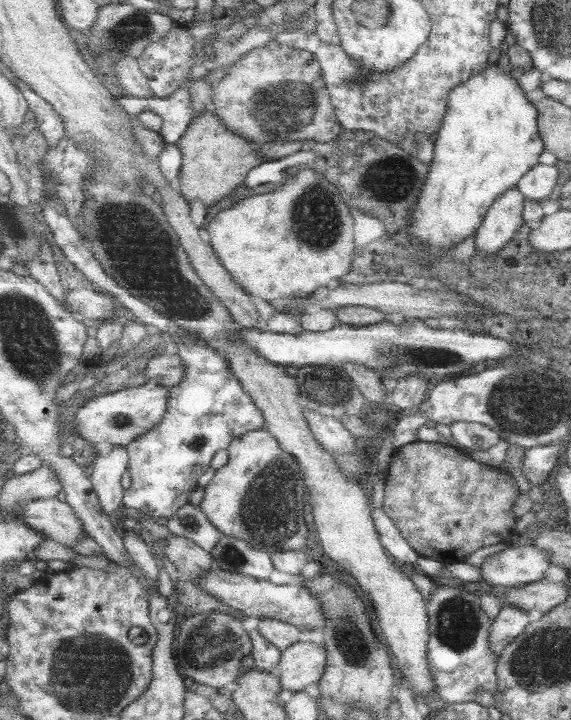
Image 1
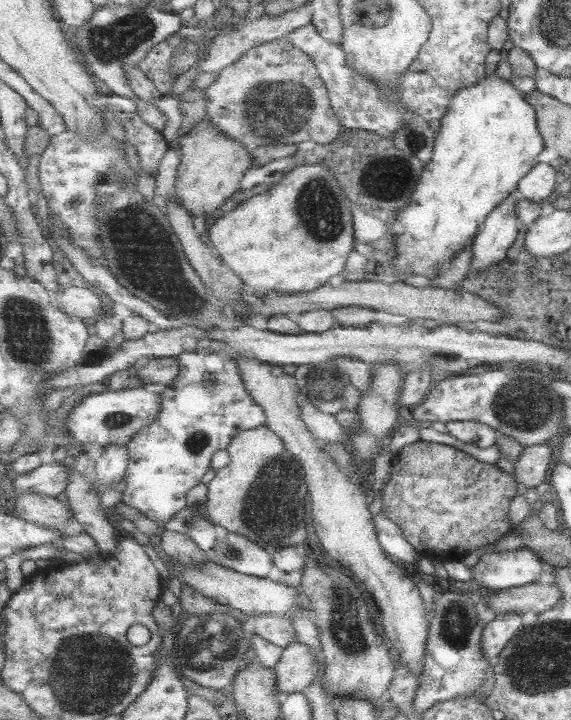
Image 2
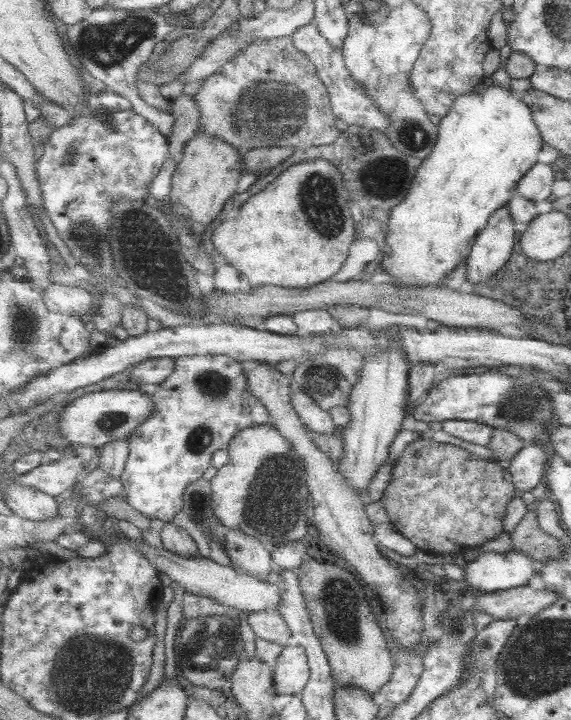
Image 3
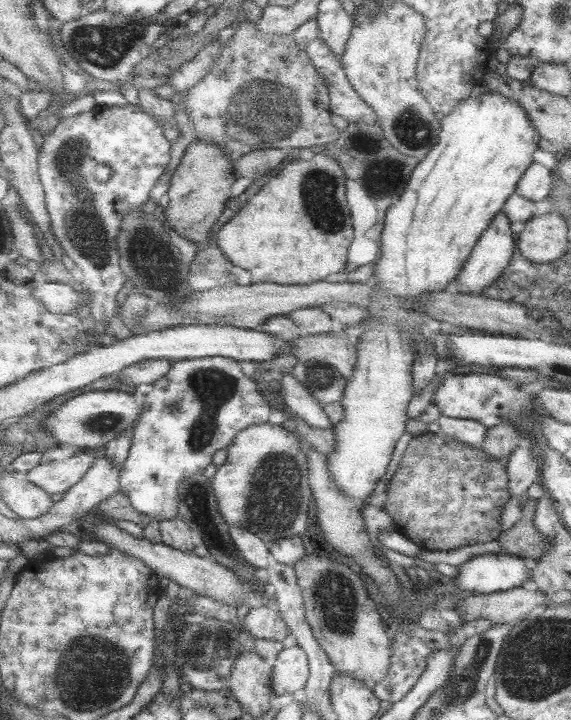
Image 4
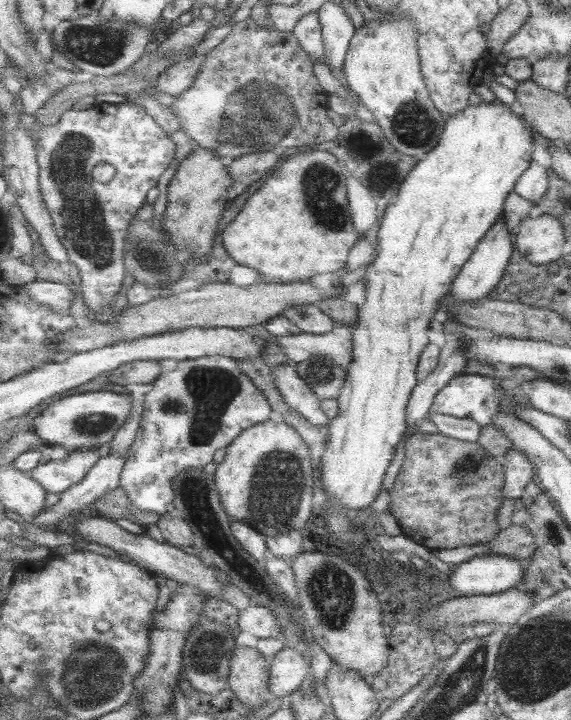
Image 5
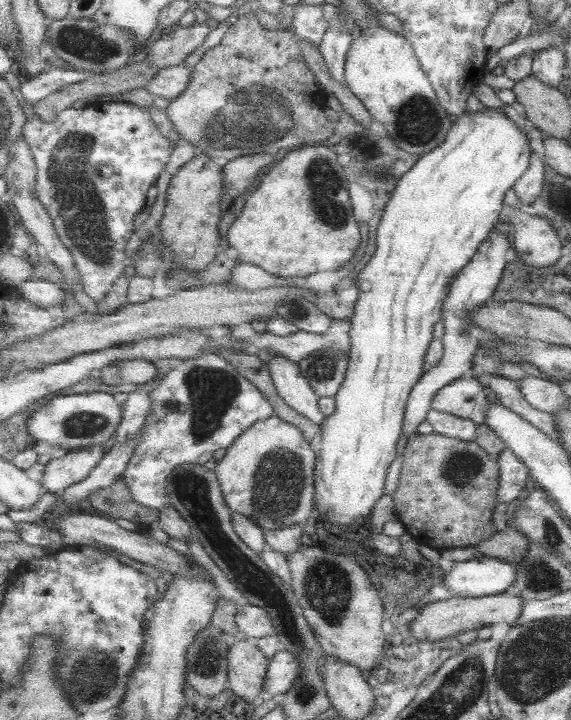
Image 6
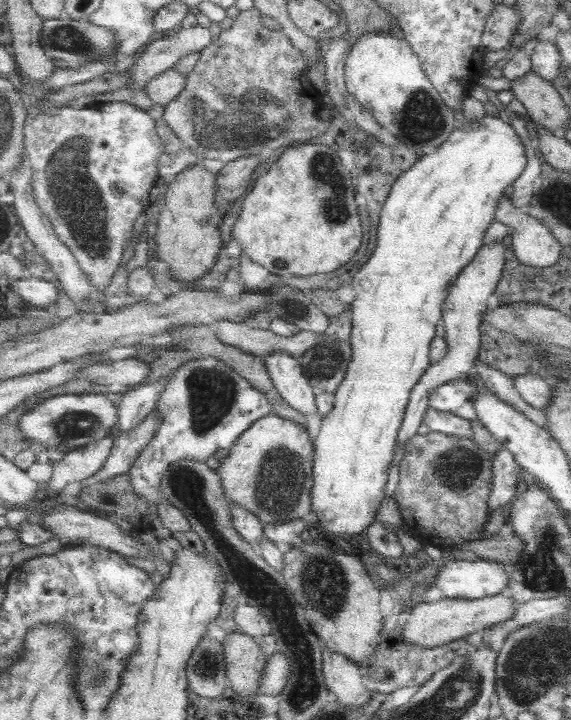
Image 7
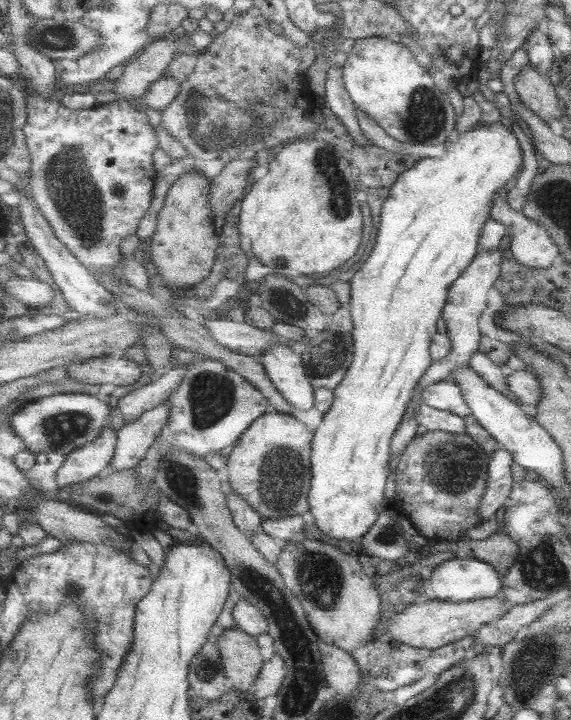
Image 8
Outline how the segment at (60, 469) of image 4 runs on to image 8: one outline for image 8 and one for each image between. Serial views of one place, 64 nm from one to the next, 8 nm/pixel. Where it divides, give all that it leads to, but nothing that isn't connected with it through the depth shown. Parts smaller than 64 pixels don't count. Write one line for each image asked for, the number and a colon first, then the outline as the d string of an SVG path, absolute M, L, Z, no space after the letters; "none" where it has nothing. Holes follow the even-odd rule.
5: M97 448L89 450L89 452L75 452L59 462L47 462L41 464L33 470L33 478L37 482L41 482L51 494L65 494L67 490L71 490L75 484L83 482L87 478L87 474L95 468L95 464L101 460L101 454L97 452Z
6: M99 444L79 452L71 450L65 458L49 460L43 478L45 490L49 494L63 494L71 486L81 484L91 476L91 472L95 472L95 468L99 468L105 456L105 444Z
7: M111 434L109 438L93 442L75 452L69 452L61 462L57 462L51 488L59 494L71 482L83 484L89 478L97 476L103 470L103 466L109 462L111 452L115 450L115 438L117 434Z
8: M107 426L107 430L103 430L99 440L87 442L79 450L71 452L67 456L63 468L59 470L59 476L57 476L59 488L91 482L93 478L107 474L113 460L115 460L113 456L115 456L117 446L119 446L117 434L119 434L117 430Z

